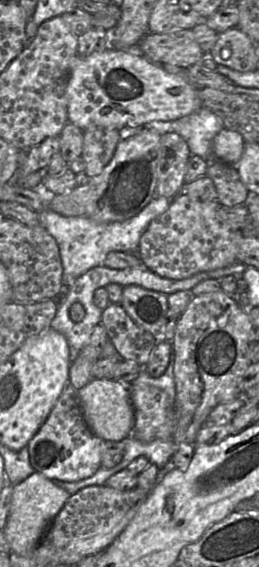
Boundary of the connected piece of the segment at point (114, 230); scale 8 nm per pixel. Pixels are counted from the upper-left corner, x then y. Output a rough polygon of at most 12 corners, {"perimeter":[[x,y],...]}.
{"perimeter":[[156,195],[137,215],[101,223],[39,212],[56,240],[64,288],[104,266],[110,252],[137,253],[170,199]]}

